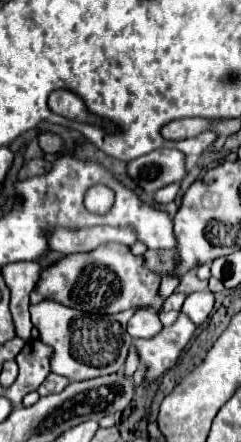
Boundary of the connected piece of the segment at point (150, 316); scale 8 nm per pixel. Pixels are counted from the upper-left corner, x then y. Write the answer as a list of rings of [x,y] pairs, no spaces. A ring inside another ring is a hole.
[[[150,308],[136,310],[128,322],[128,334],[132,338],[152,338],[160,330],[162,330],[162,322],[158,318],[158,312]]]

